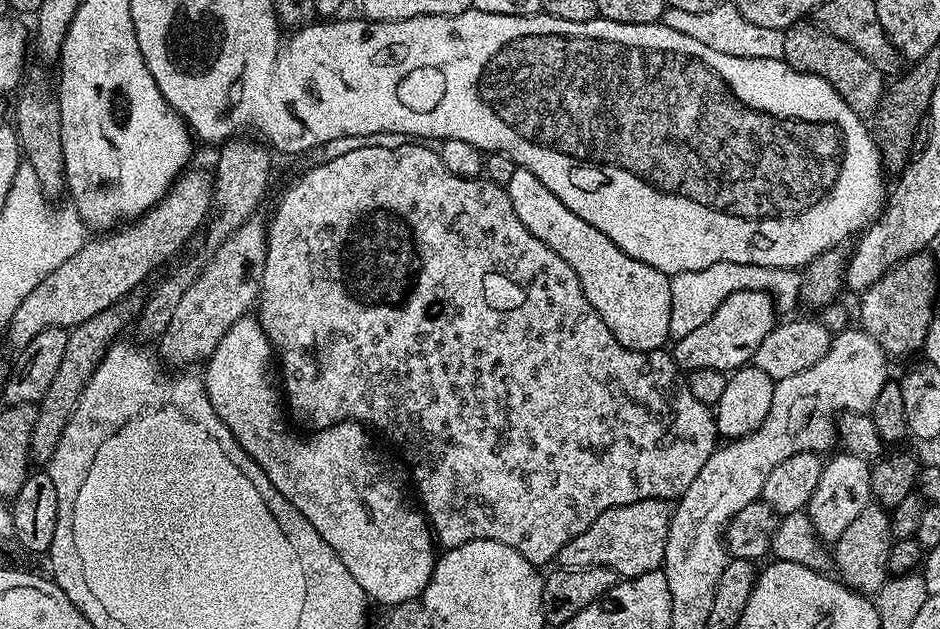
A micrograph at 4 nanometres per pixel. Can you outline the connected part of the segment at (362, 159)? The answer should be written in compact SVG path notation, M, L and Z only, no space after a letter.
M411 142L392 150L386 150L385 147L363 147L362 150L353 150L350 154L330 158L317 163L317 165L317 168L310 169L301 180L296 181L285 190L284 197L281 198L280 205L277 206L276 213L272 216L272 221L269 219L266 224L268 245L266 246L266 266L262 270L262 282L258 297L258 312L260 308L258 319L266 338L272 344L279 371L280 368L284 371L282 392L286 397L286 408L291 419L305 424L308 427L305 429L308 430L333 428L336 424L355 420L357 424L363 424L377 433L380 431L386 439L393 440L400 447L400 452L404 455L409 470L412 471L412 480L416 483L417 494L420 495L419 507L422 509L431 527L432 535L441 549L457 548L466 542L474 542L475 540L493 540L494 542L502 542L502 546L510 546L510 550L518 550L518 554L522 554L522 558L526 558L526 562L537 566L545 566L544 564L548 563L551 565L555 561L556 555L562 550L562 546L566 546L566 542L578 538L578 534L582 534L582 530L586 530L586 526L590 526L590 522L594 522L594 518L598 518L598 514L602 514L614 506L626 506L643 500L675 501L690 486L690 482L694 482L694 478L698 478L698 470L702 470L702 466L706 466L706 458L710 458L710 454L714 454L718 447L716 417L713 409L707 404L698 402L698 398L694 398L694 394L690 394L685 373L676 365L671 351L664 348L653 352L630 350L626 346L622 346L622 342L618 342L618 338L614 338L614 334L610 334L606 322L602 322L602 318L598 318L598 310L594 310L594 306L590 306L590 302L580 285L578 274L574 274L574 270L570 270L570 266L566 266L566 262L562 262L562 258L558 258L558 254L554 254L554 250L550 250L550 246L538 242L538 238L534 238L534 234L530 234L530 230L526 230L526 226L522 226L522 222L518 222L518 214L514 214L514 206L510 206L507 187L493 184L487 178L467 180L450 174L450 170L446 170L446 166L442 166L440 154L426 150L426 146L420 142Z

